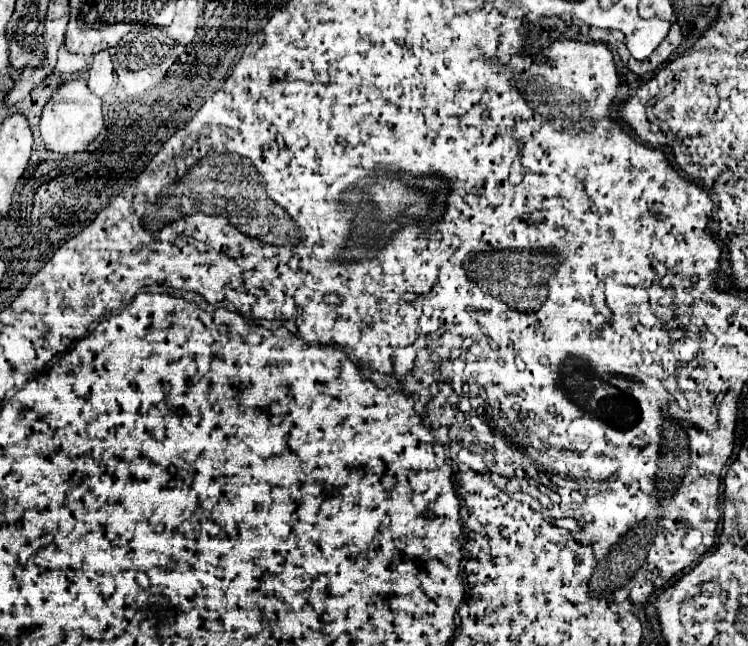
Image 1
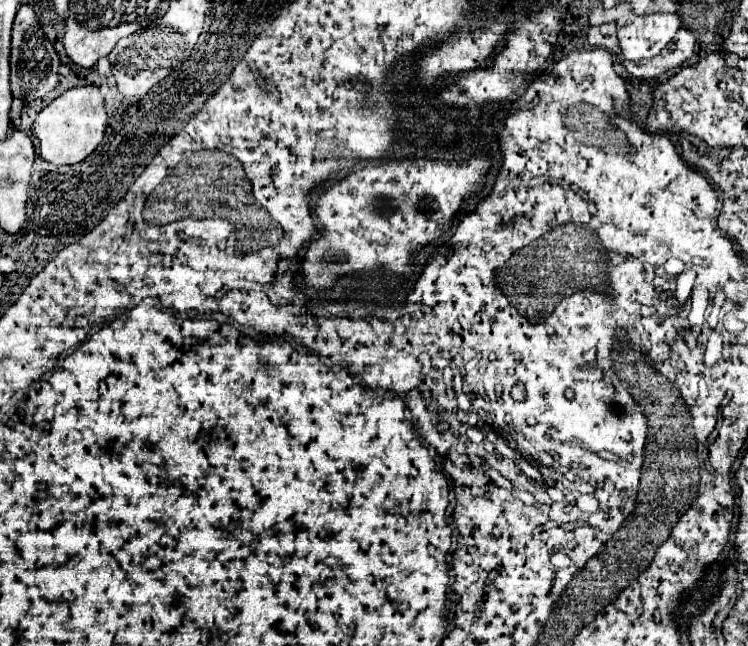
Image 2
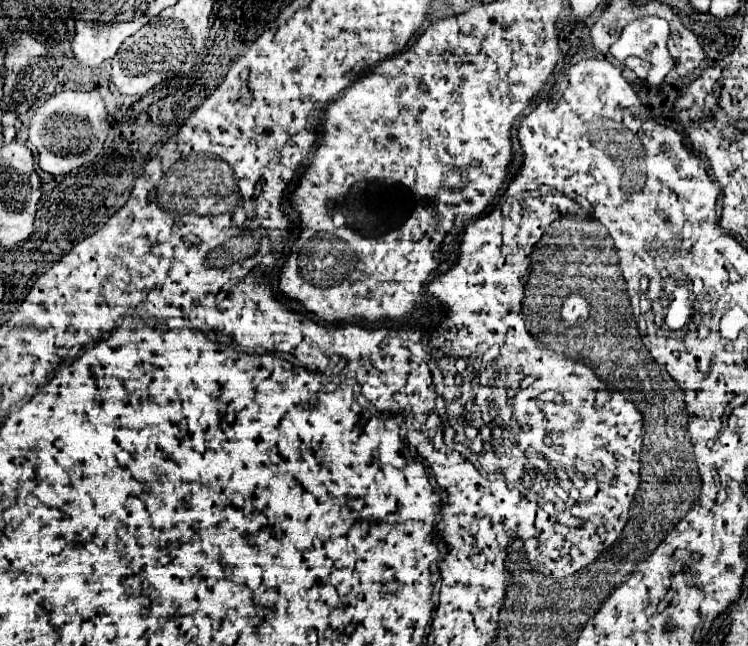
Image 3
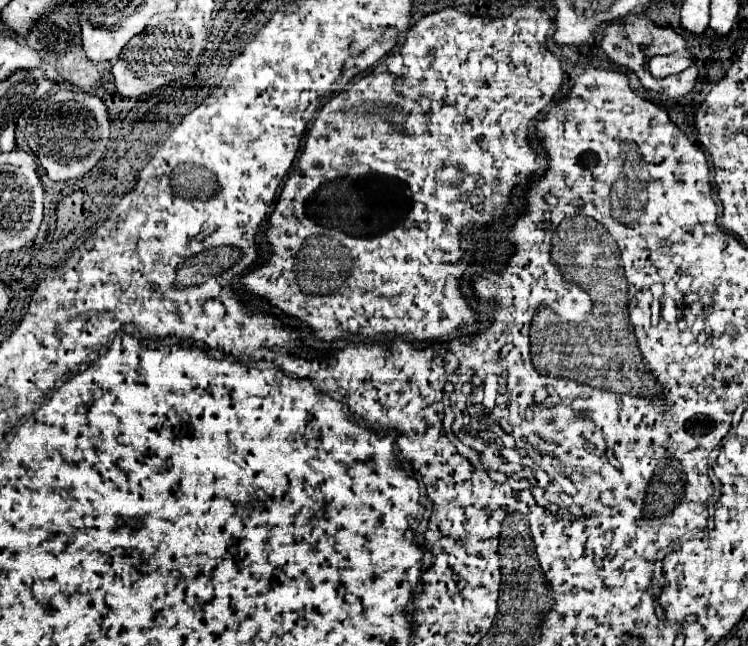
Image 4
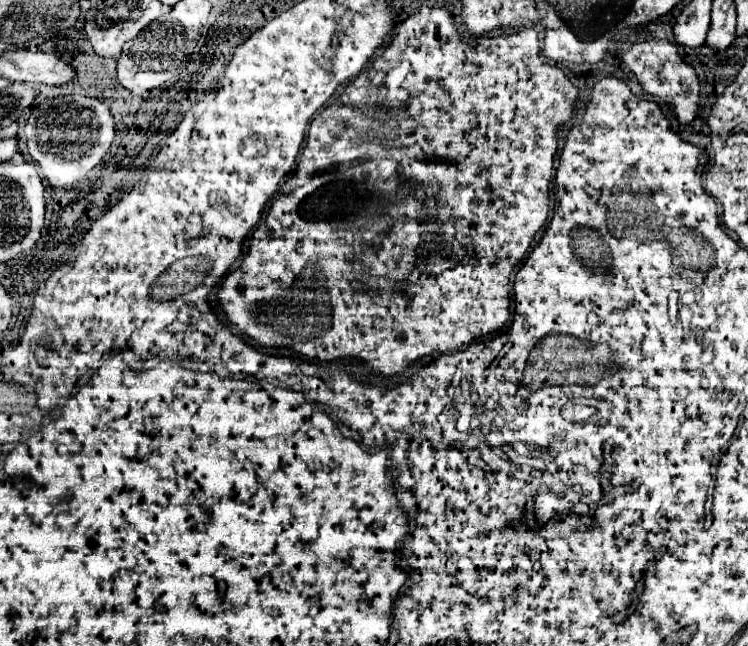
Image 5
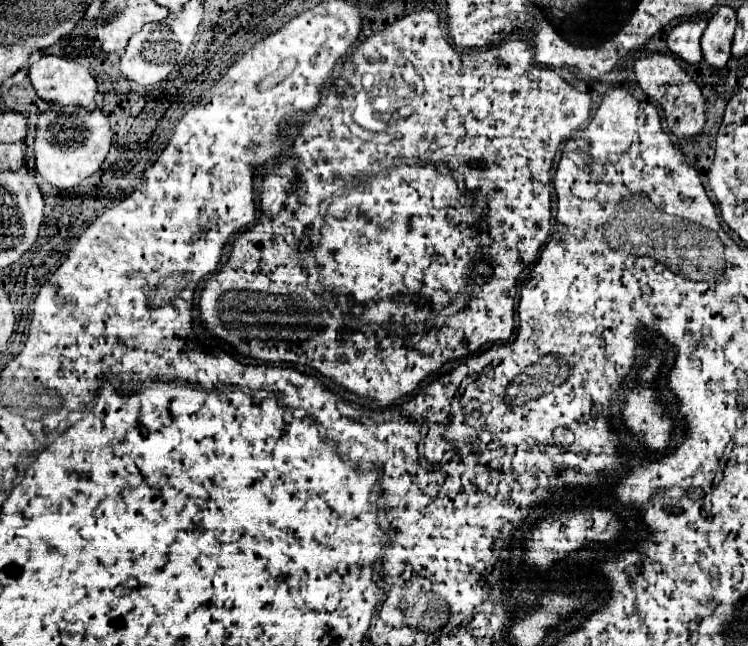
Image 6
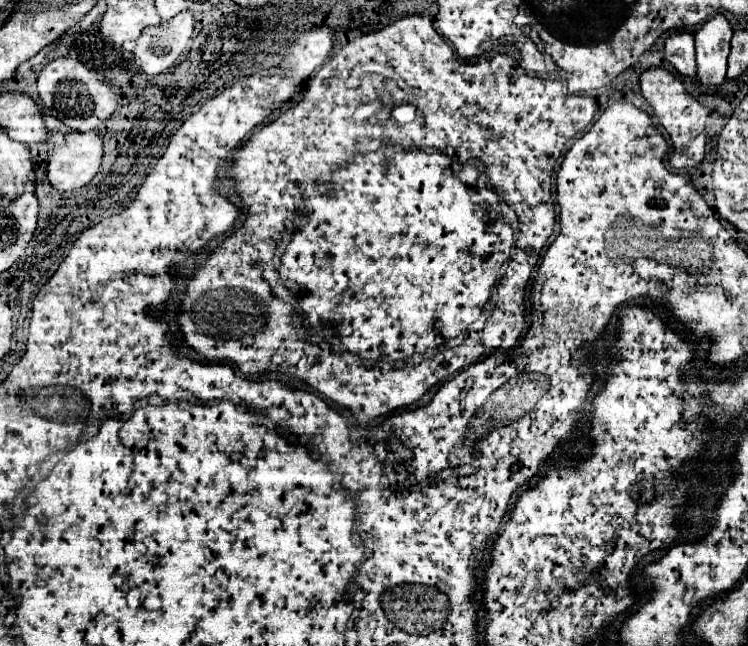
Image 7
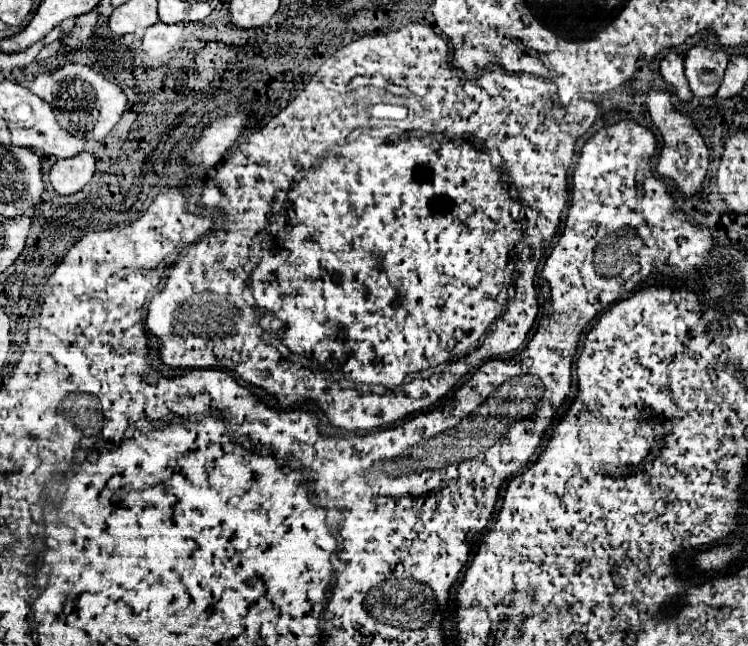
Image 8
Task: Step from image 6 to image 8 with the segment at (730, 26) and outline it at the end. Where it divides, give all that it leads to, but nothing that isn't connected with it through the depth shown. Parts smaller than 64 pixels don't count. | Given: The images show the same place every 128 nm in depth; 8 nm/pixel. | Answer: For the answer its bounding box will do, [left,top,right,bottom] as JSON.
[684,46,728,98]

